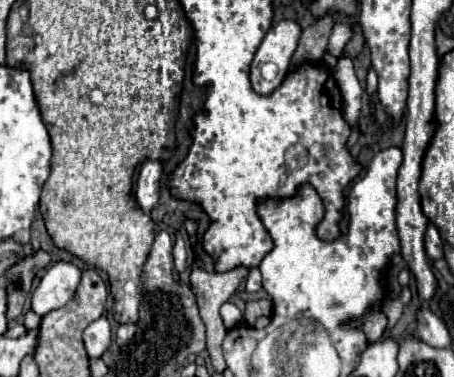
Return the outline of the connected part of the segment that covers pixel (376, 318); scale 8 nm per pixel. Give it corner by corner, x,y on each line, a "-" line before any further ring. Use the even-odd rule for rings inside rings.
375,309
375,311
371,311
369,315
365,315
361,327
363,327
365,335
367,335
367,341
369,341
369,343
375,343
375,341
379,341
379,339
383,337
385,325
387,325
385,315
381,313
381,309

